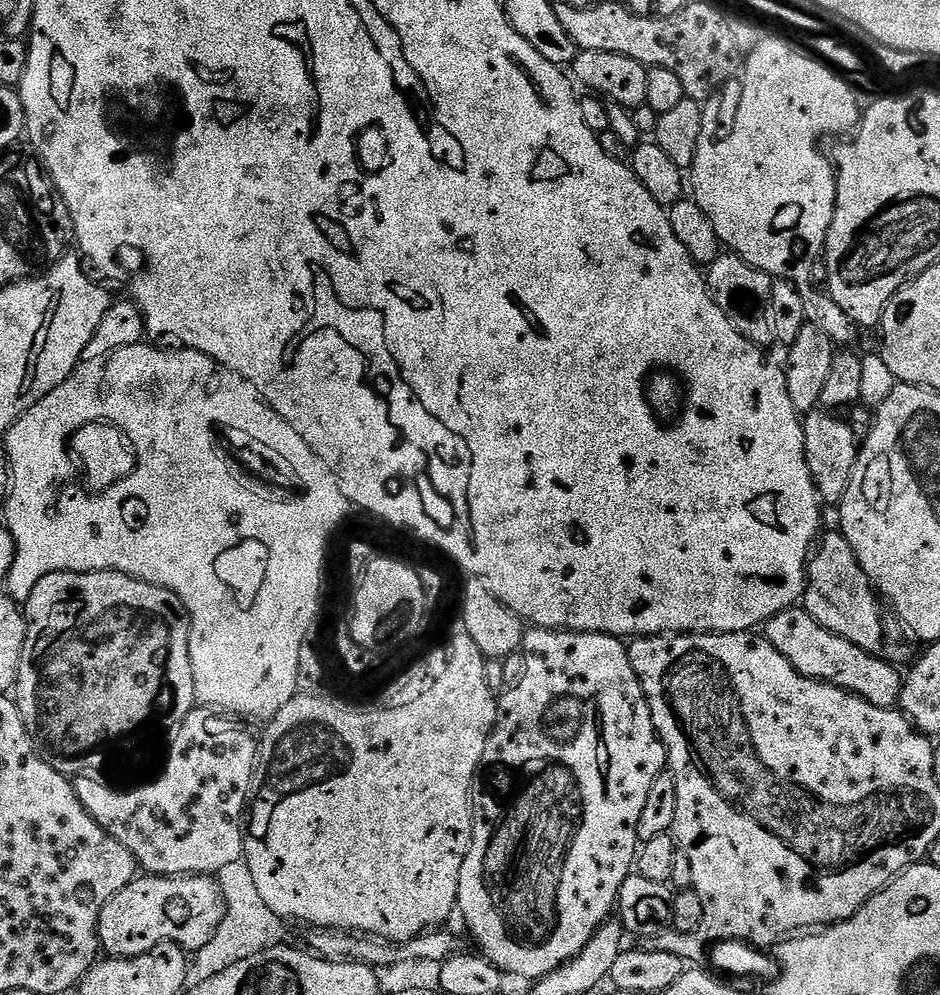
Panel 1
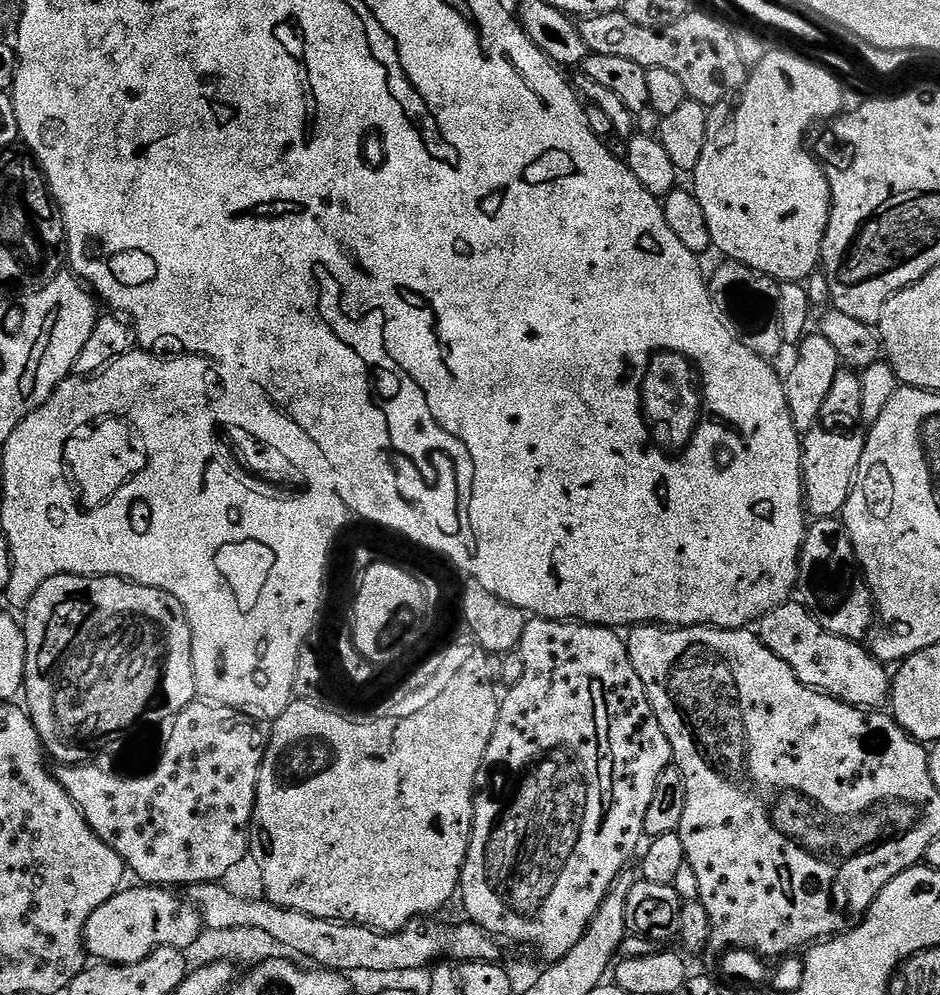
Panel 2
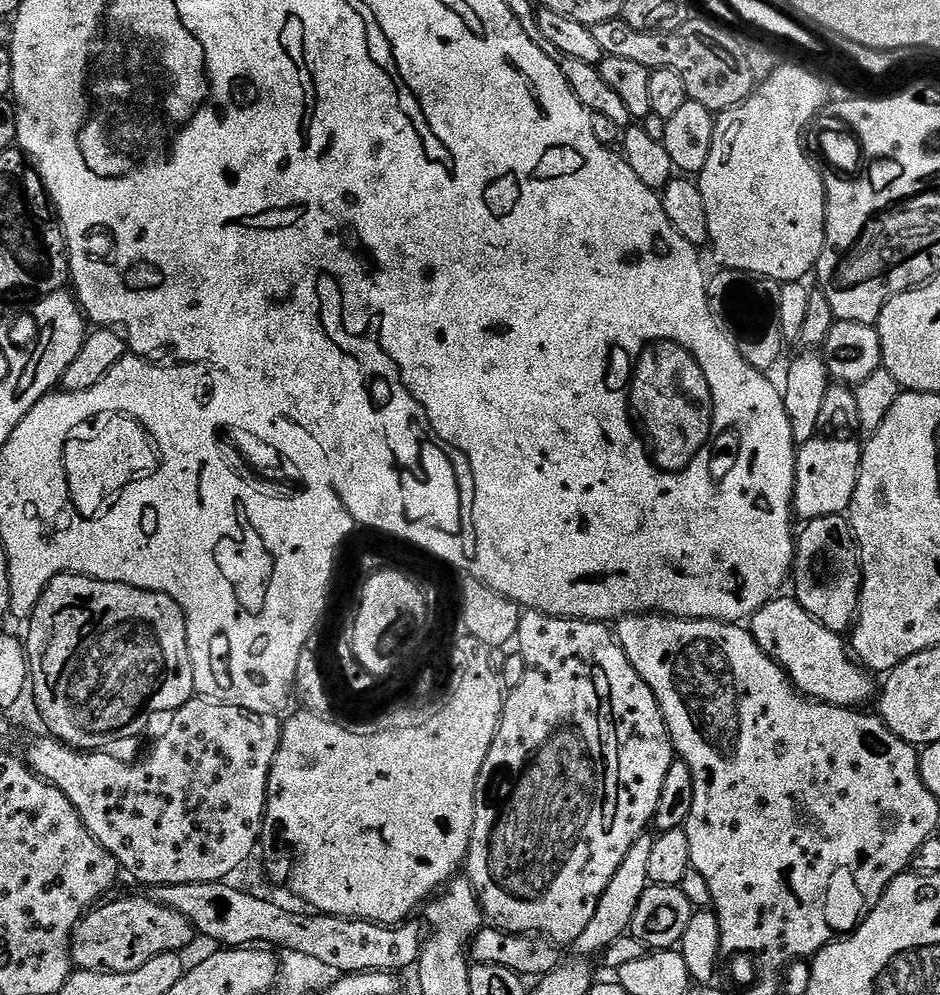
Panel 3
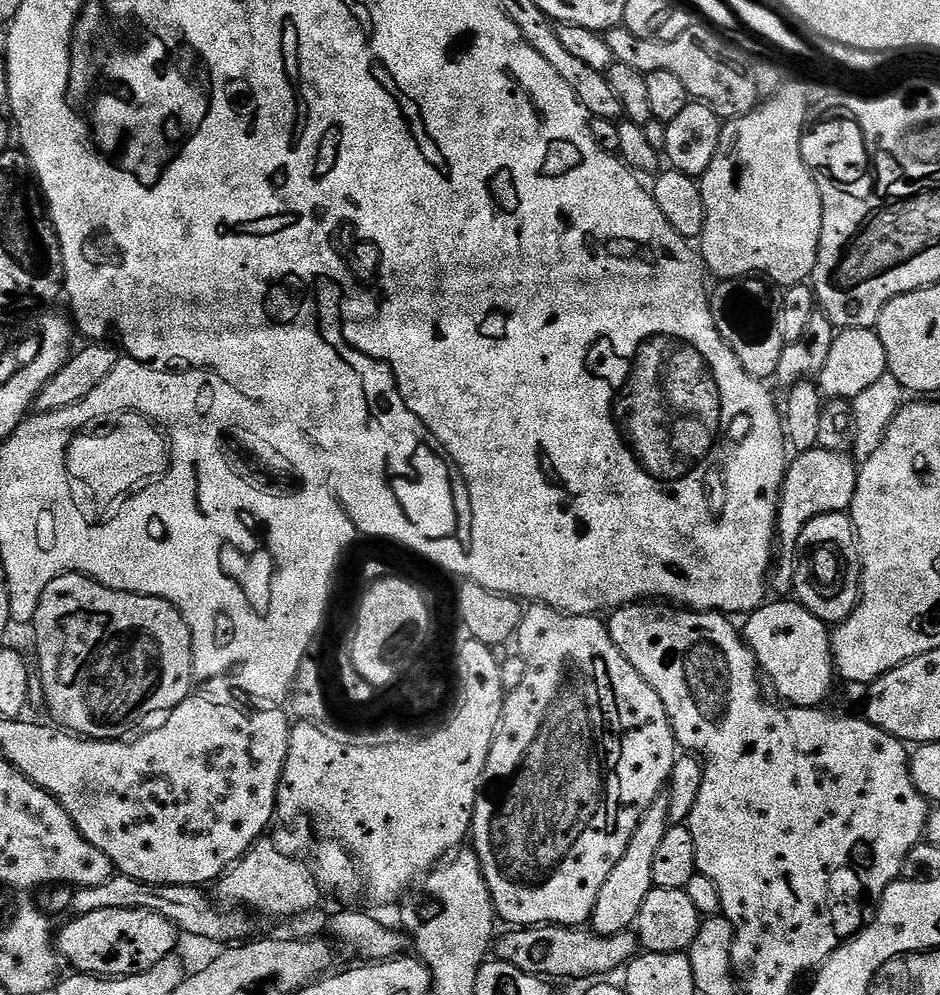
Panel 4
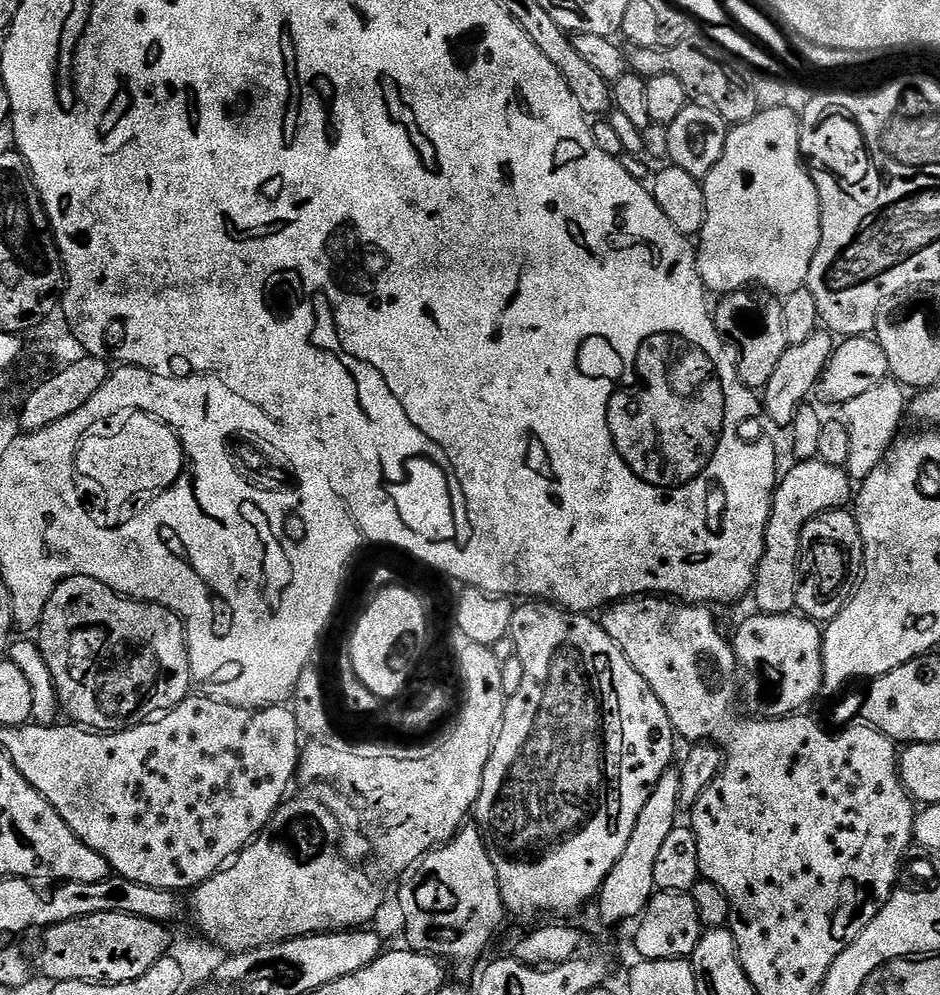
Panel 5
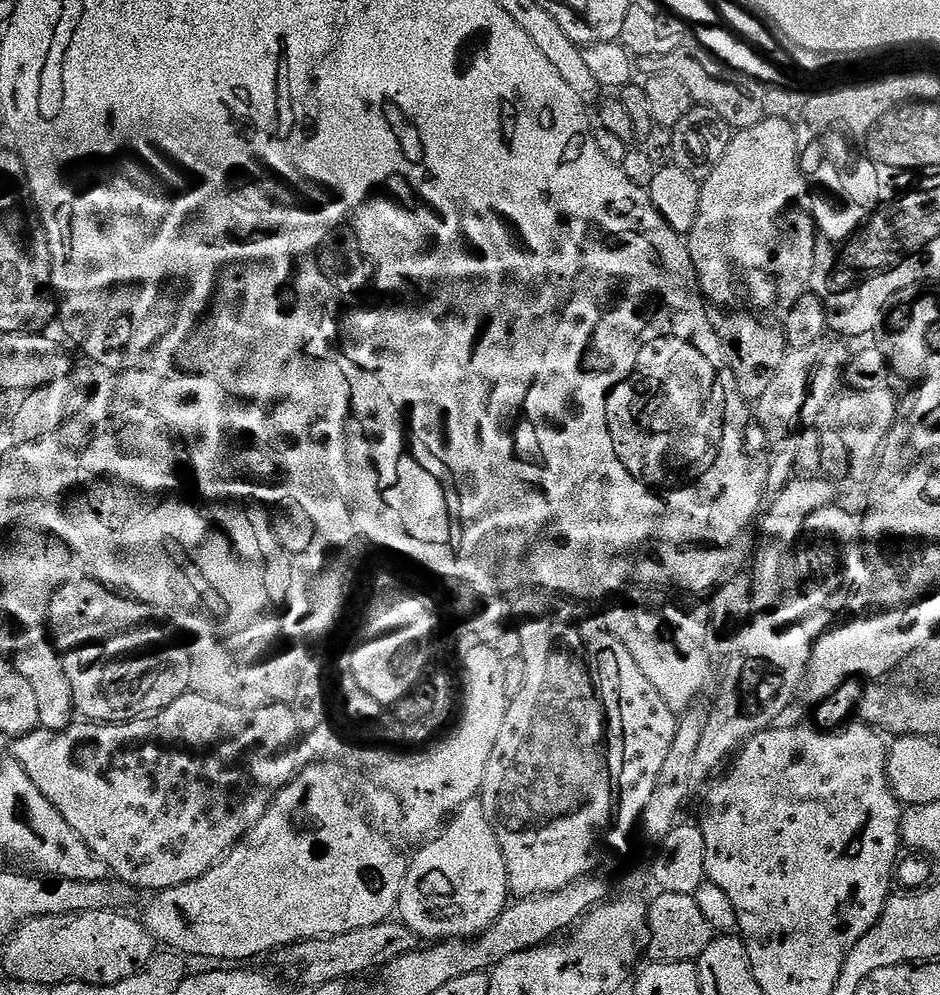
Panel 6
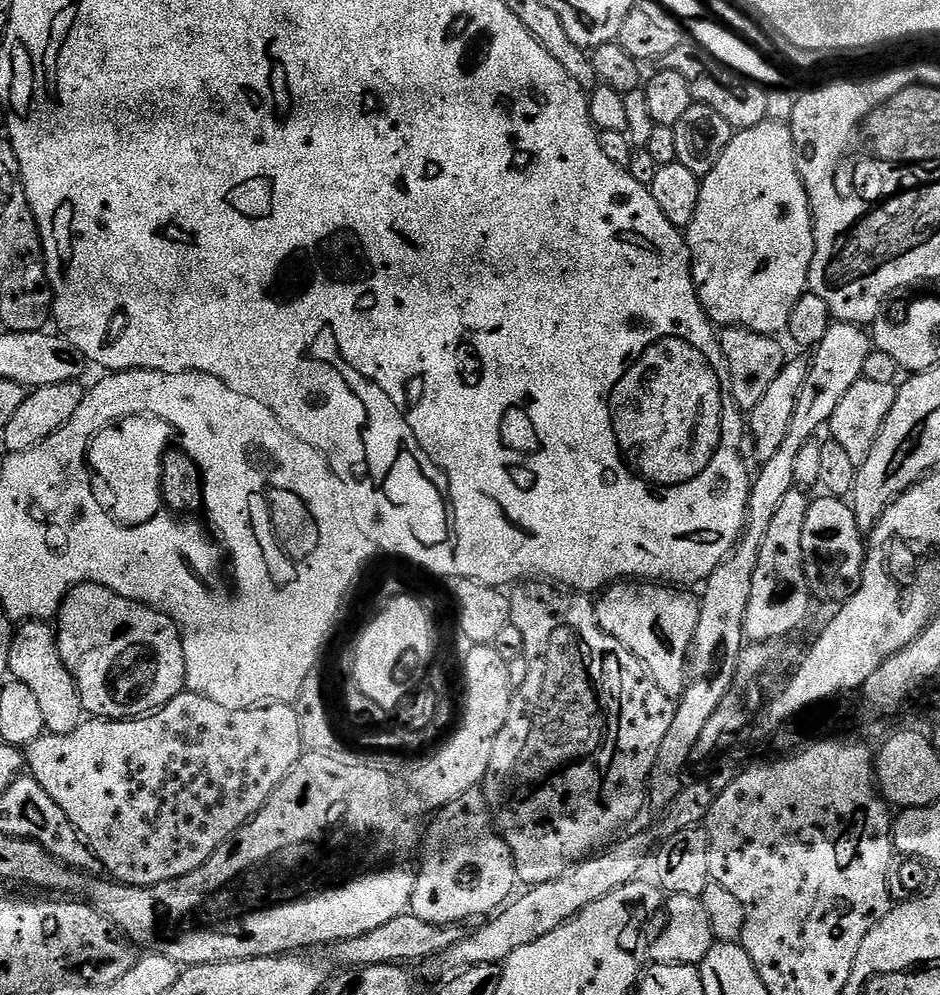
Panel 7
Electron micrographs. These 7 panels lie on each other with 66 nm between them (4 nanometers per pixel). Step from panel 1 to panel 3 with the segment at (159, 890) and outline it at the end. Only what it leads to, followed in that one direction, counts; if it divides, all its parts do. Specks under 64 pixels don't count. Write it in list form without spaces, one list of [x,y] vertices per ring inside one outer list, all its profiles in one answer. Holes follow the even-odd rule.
[[[128,896],[125,900],[111,900],[93,907],[76,926],[76,933],[72,936],[72,963],[77,969],[133,972],[150,962],[150,958],[163,952],[183,950],[193,940],[194,929],[191,922],[154,898],[148,897],[147,900],[144,896]]]

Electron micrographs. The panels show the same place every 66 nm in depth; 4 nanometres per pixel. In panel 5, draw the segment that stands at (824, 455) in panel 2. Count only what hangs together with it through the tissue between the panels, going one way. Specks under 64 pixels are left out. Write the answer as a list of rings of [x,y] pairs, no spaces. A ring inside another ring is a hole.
[[[822,459],[801,460],[793,463],[793,468],[788,473],[783,473],[782,479],[777,483],[776,493],[772,495],[772,513],[766,526],[766,538],[764,539],[764,553],[760,564],[756,567],[756,582],[754,585],[754,597],[756,596],[757,609],[773,616],[774,614],[786,614],[796,608],[796,595],[800,585],[800,547],[802,546],[802,530],[815,516],[823,512],[840,510],[844,504],[853,499],[854,481],[844,468],[834,466]]]

